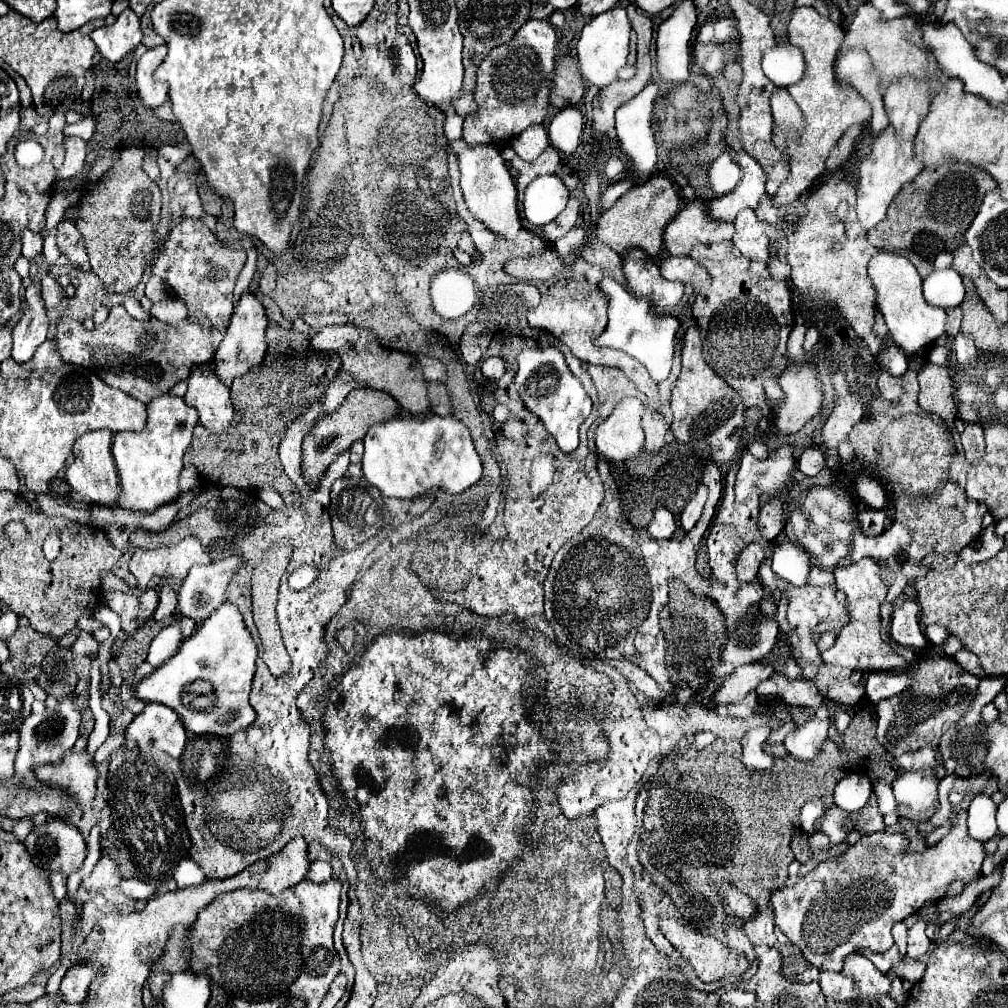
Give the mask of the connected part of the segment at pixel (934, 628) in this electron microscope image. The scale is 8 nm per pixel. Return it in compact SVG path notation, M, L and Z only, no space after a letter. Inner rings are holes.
M929 625L929 627L925 629L925 635L927 635L929 643L931 643L931 645L935 645L935 647L939 647L939 645L949 637L947 629L945 629L945 627L941 627L941 625Z

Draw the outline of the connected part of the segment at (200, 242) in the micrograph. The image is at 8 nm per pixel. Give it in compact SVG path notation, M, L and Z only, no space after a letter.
M183 219L179 225L173 227L169 239L161 245L151 267L153 275L167 281L171 291L187 305L187 321L195 321L201 327L211 329L215 353L226 333L229 317L233 313L233 287L245 261L247 255L243 249L233 249L227 243L219 241L203 221Z

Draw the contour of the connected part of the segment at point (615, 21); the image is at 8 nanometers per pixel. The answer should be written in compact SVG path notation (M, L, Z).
M623 7L605 11L583 27L577 43L577 61L585 87L603 89L613 81L617 81L617 73L619 69L625 67L629 55L629 33L631 33L631 21Z

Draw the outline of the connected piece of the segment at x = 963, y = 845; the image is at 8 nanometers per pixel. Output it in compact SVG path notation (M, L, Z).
M961 809L961 811L957 813L957 819L955 819L955 825L951 827L951 831L949 831L949 833L947 833L937 845L933 845L933 847L925 847L921 853L909 853L909 841L907 841L905 835L891 835L891 833L885 833L885 831L883 831L883 833L863 835L855 845L851 845L851 847L843 853L843 859L841 859L841 861L827 859L827 861L823 861L821 865L817 865L813 871L809 871L805 877L801 877L793 887L783 887L783 889L771 893L771 905L773 905L773 913L775 913L775 925L777 925L787 937L789 937L789 941L791 941L793 945L797 945L797 947L801 949L803 957L805 957L811 965L815 965L817 969L841 971L841 967L843 967L843 959L845 959L849 953L857 951L857 949L871 949L871 951L875 951L875 953L885 953L885 951L893 945L891 927L893 927L895 923L903 921L905 917L917 913L923 905L927 905L927 903L935 903L935 901L947 897L947 895L949 895L949 887L951 887L953 881L961 881L963 885L967 885L967 883L971 883L971 881L977 881L977 879L981 877L981 863L983 863L983 859L985 859L983 843L971 839L969 833L967 833L967 811L965 811L965 809Z

